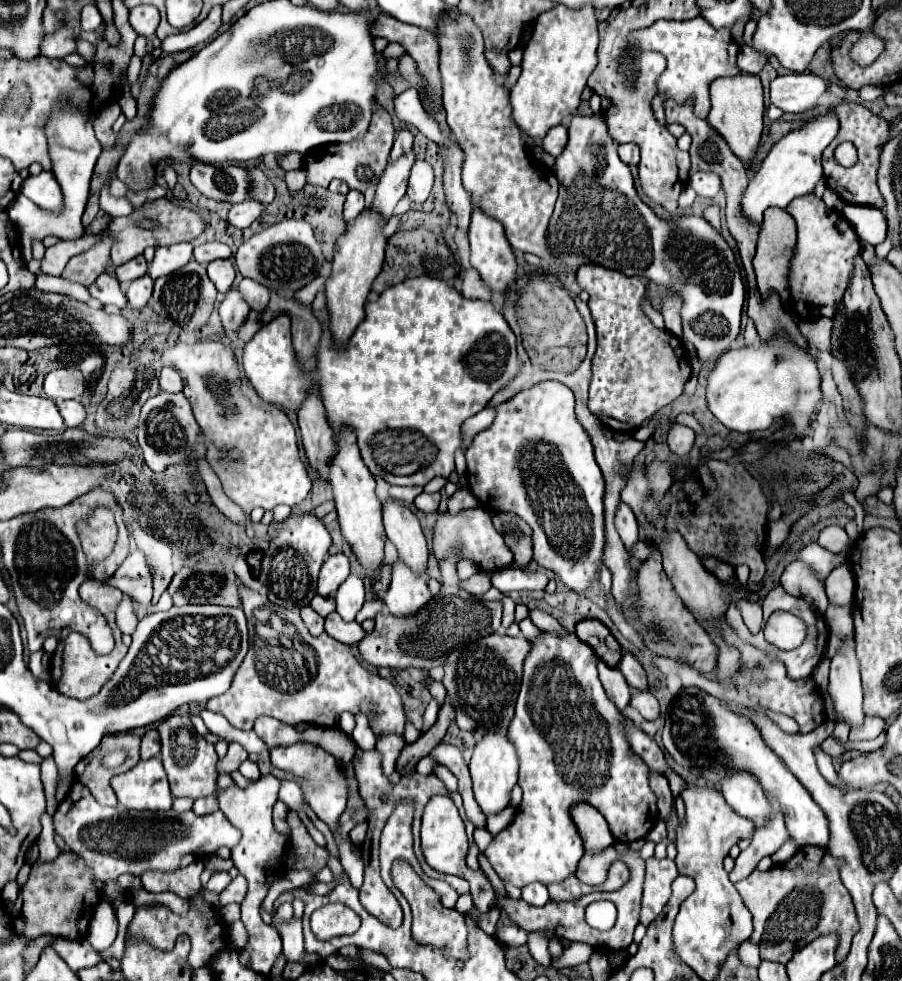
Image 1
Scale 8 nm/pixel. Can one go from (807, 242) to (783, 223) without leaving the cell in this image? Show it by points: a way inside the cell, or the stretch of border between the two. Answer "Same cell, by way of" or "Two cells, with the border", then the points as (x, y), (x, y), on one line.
Two cells, with the border (786, 210), (794, 218), (797, 227), (797, 241), (788, 273), (790, 301)

